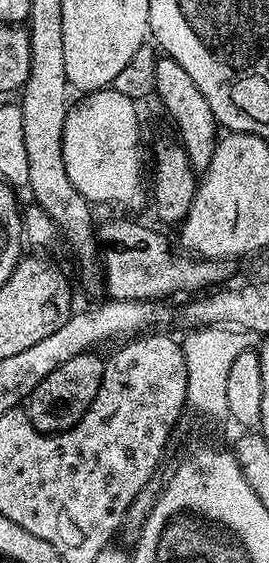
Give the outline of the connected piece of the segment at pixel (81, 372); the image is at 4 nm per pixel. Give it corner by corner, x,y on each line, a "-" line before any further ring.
92,351
73,355
73,359
69,359
69,363
61,363
61,367
57,367
57,371
49,371
49,375
45,375
45,379
41,379
41,383
37,383
37,387
33,387
33,391
25,402
25,408
33,427
37,427
37,431
64,433
77,423
81,423
81,419
85,415
85,411
89,411
93,399
97,399
97,391
101,391
105,361
102,356
99,358
97,354
98,352

